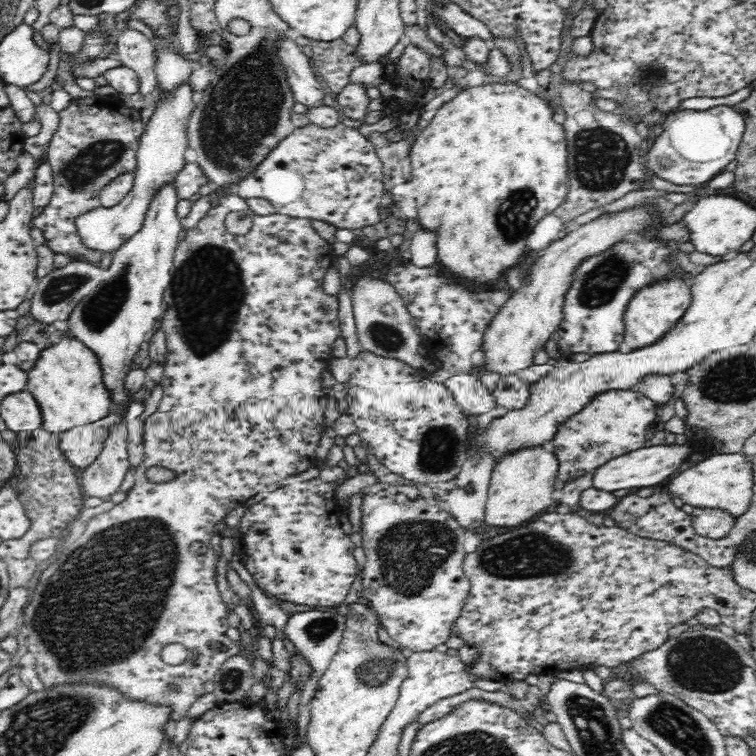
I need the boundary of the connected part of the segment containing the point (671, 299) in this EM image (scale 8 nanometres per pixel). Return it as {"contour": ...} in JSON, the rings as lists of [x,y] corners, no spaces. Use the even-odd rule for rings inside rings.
{"contour":[[[672,276],[660,282],[654,282],[636,294],[629,300],[624,314],[625,340],[627,348],[638,349],[650,346],[654,342],[666,337],[676,326],[676,322],[682,318],[686,308],[691,304],[690,282],[682,277]]]}

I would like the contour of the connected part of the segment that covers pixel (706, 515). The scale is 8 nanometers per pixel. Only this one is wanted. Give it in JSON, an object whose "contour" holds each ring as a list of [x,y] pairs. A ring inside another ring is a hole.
{"contour":[[[694,508],[691,525],[696,534],[708,539],[722,539],[731,534],[737,518],[722,509]]]}

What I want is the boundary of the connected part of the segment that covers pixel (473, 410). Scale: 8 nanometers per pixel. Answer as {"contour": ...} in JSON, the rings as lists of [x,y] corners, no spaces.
{"contour":[[[474,373],[452,375],[443,383],[466,415],[484,414],[484,412],[494,410],[497,405],[493,393],[482,384],[482,381]]]}

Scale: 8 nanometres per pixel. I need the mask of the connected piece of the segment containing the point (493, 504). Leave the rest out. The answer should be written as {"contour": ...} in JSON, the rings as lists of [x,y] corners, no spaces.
{"contour":[[[542,446],[520,448],[520,450],[512,452],[512,454],[506,454],[504,458],[500,458],[500,460],[495,462],[491,472],[491,479],[489,480],[488,498],[485,504],[485,524],[512,528],[542,515],[546,508],[550,508],[555,502],[552,499],[552,492],[555,490],[554,481],[557,480],[558,471],[559,464],[556,455]]]}

